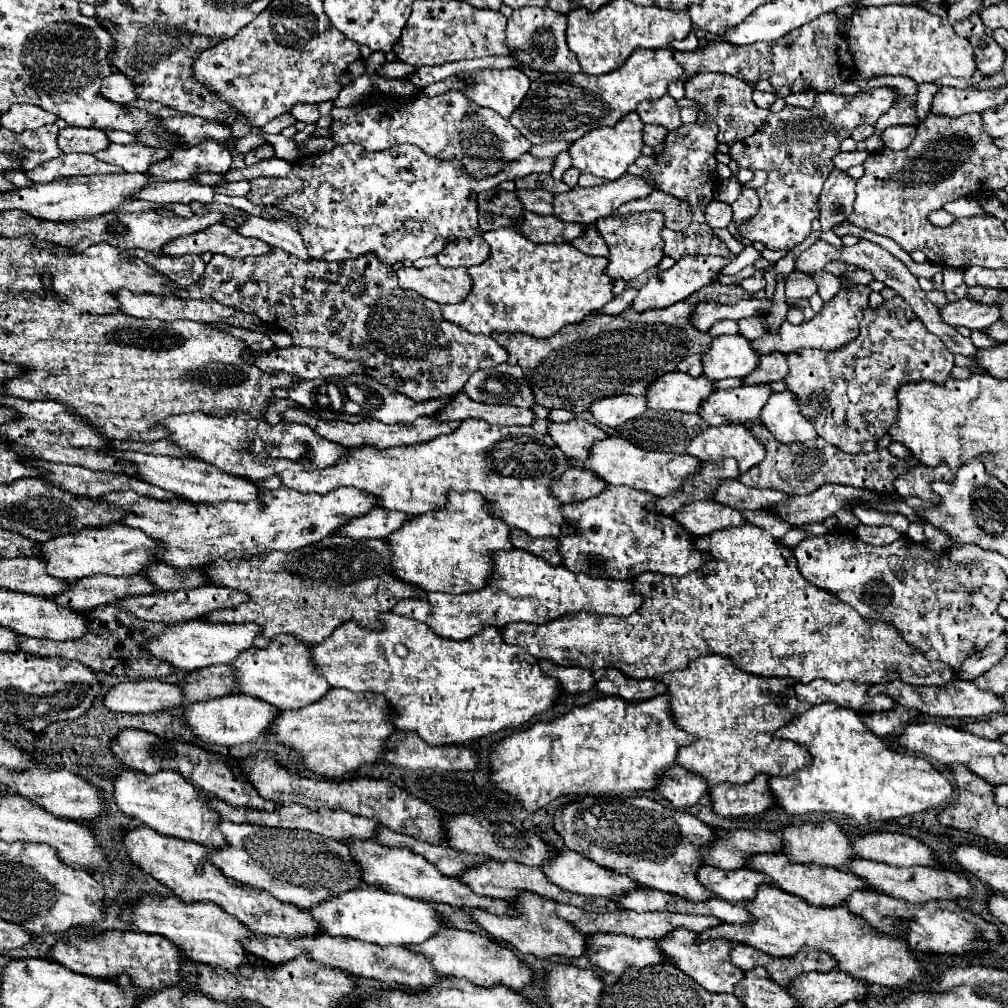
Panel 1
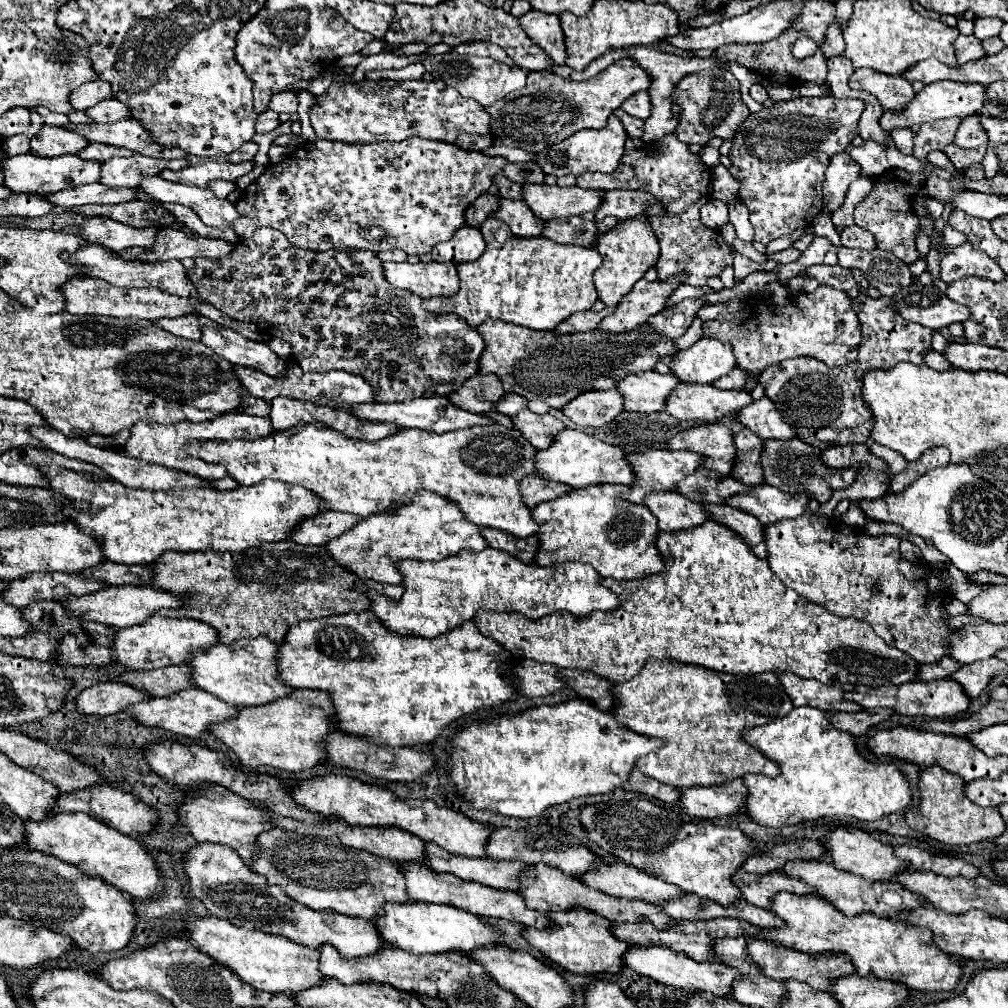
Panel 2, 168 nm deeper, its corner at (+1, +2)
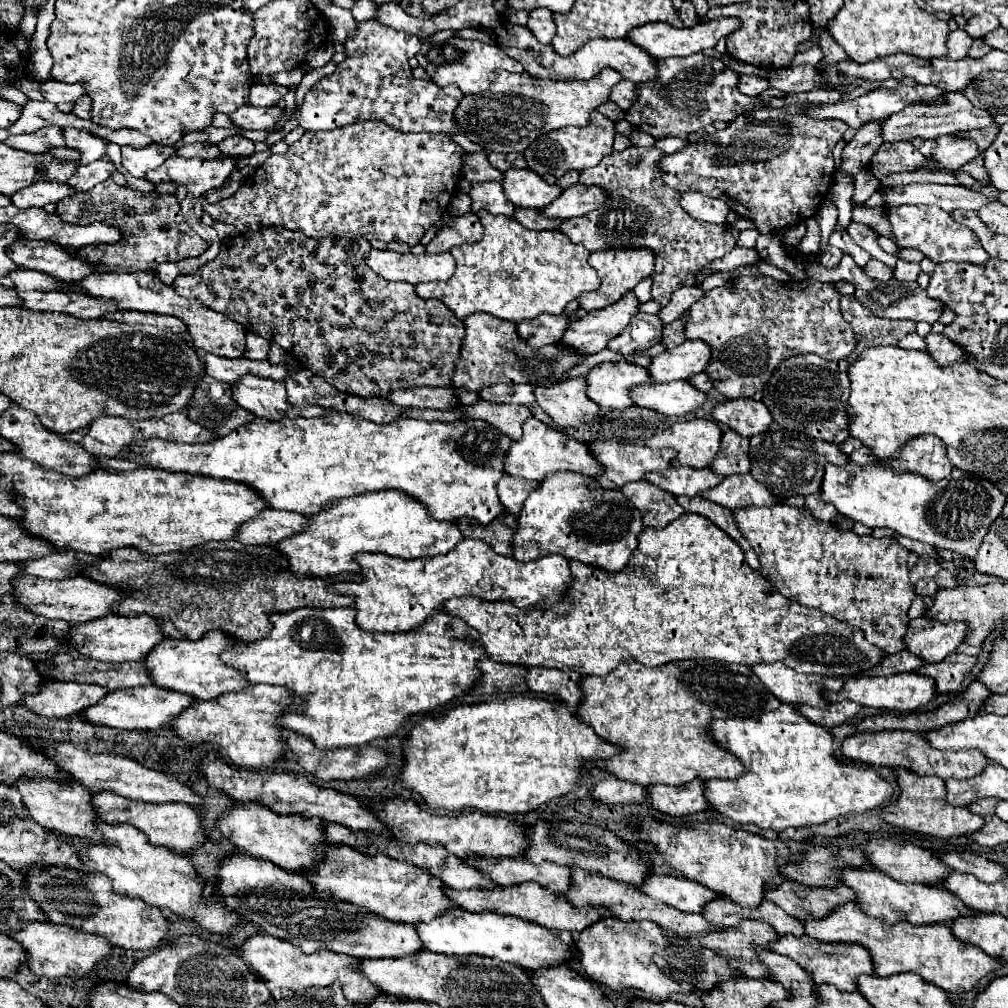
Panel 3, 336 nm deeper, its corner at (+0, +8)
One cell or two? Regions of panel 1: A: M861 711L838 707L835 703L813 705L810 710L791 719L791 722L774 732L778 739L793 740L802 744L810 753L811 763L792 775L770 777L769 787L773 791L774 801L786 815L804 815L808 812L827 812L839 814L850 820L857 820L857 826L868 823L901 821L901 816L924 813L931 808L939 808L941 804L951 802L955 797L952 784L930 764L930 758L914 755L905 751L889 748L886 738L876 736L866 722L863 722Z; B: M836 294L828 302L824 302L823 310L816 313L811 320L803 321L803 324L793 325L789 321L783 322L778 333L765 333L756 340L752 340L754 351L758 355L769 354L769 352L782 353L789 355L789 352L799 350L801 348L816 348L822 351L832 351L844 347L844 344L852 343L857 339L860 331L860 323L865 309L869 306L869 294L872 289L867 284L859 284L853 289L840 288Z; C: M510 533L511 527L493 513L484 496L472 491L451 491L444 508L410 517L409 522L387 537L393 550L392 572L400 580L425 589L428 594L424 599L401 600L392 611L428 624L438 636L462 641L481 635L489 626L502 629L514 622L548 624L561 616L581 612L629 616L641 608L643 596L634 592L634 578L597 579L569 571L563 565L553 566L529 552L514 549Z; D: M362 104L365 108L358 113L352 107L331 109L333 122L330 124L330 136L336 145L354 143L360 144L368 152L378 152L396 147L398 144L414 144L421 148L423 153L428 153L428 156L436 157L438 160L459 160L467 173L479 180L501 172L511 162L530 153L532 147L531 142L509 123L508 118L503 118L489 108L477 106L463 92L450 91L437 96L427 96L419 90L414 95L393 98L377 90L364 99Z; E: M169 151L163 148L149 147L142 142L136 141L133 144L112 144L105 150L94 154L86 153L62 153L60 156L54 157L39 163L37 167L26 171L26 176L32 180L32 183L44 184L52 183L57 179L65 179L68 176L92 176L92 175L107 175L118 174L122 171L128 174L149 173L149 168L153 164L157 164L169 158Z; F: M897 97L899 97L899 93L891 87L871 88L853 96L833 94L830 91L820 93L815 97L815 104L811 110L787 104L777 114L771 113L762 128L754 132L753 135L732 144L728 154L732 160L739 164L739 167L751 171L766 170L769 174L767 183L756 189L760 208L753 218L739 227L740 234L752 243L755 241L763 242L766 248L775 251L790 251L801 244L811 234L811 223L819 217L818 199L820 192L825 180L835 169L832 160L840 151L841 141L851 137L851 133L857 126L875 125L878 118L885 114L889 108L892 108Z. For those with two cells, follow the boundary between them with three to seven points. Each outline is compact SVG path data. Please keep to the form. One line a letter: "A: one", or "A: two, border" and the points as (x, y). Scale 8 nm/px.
A: one
B: one
C: two, border (513, 549), (498, 550), (493, 555), (493, 576), (476, 591), (455, 594), (428, 591)
D: one
E: two, border (93, 155), (107, 163), (116, 164), (122, 170)
F: one

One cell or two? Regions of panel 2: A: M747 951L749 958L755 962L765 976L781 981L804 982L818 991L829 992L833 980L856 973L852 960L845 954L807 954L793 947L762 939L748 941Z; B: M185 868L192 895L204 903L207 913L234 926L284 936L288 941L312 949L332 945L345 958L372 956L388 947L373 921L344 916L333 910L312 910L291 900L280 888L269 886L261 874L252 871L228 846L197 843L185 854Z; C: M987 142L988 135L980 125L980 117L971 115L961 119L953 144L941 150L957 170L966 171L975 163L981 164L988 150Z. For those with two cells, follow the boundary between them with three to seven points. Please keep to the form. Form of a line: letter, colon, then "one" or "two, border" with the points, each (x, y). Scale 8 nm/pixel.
A: one
B: one
C: two, border (986, 143), (974, 148), (953, 145)

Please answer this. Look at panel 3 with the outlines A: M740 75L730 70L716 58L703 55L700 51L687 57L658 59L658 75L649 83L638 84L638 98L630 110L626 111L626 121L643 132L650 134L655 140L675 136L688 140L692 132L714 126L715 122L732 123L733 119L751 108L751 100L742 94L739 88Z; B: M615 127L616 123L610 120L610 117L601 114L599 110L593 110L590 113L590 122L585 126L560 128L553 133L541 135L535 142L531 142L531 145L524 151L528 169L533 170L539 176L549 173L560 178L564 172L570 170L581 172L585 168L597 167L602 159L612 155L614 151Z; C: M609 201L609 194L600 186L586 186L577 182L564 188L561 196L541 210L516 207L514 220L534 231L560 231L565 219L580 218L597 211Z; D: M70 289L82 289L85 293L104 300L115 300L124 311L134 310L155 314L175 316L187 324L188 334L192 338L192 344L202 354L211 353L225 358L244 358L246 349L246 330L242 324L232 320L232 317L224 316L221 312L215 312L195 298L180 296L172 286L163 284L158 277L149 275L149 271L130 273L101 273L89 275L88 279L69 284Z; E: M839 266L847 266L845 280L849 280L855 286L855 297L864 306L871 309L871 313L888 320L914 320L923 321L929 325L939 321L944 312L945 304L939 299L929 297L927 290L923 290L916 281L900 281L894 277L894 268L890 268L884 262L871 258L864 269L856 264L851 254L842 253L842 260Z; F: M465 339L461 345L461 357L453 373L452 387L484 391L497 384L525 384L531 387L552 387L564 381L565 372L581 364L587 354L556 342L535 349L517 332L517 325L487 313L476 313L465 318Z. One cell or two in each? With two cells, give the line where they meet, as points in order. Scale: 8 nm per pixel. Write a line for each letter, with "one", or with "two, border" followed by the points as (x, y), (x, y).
A: one
B: one
C: two, border (539, 210), (547, 216), (562, 217), (564, 219)
D: one
E: two, border (864, 269), (869, 276), (882, 282), (893, 278)
F: one

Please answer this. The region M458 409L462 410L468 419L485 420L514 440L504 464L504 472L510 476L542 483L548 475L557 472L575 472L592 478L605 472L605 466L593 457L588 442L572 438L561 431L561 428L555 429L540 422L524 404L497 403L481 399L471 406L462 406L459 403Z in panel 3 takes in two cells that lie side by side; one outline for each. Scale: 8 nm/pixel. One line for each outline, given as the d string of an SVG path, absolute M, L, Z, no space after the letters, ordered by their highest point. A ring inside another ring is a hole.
M482 399L471 406L462 406L459 403L458 409L462 410L468 419L485 420L485 422L493 424L495 428L498 428L500 432L505 433L506 436L509 436L514 441L521 440L525 422L534 418L531 410L524 404L497 403Z
M534 417L525 422L521 440L512 443L508 459L505 459L504 472L542 483L548 475L557 472L575 472L593 478L605 472L605 466L593 457L588 442L572 438L561 428L555 429Z

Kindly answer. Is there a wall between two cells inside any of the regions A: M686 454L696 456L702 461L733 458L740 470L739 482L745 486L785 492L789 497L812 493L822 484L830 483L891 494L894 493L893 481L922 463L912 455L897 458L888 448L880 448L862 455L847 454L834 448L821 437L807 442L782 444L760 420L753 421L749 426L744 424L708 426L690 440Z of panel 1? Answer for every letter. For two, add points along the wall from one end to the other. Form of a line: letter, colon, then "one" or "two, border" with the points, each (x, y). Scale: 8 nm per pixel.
A: two, border (749, 426), (749, 429), (765, 447), (765, 454), (762, 460), (740, 473)

